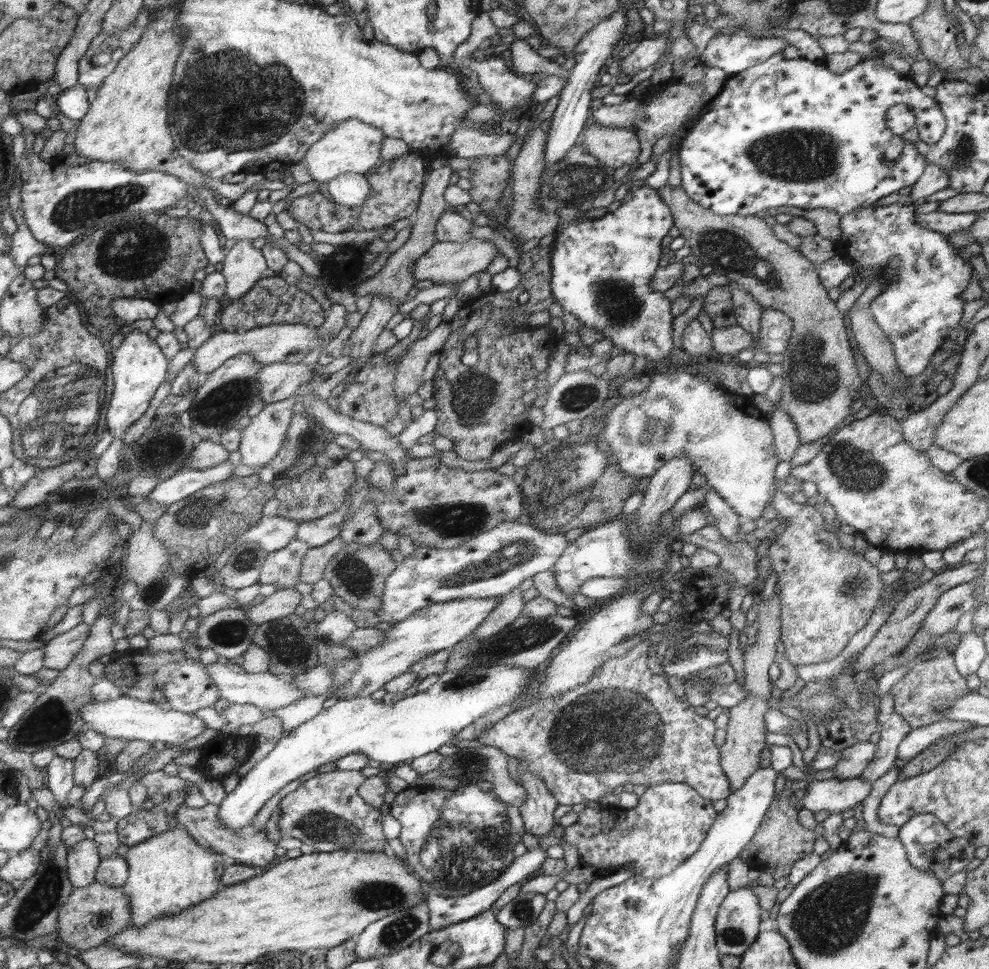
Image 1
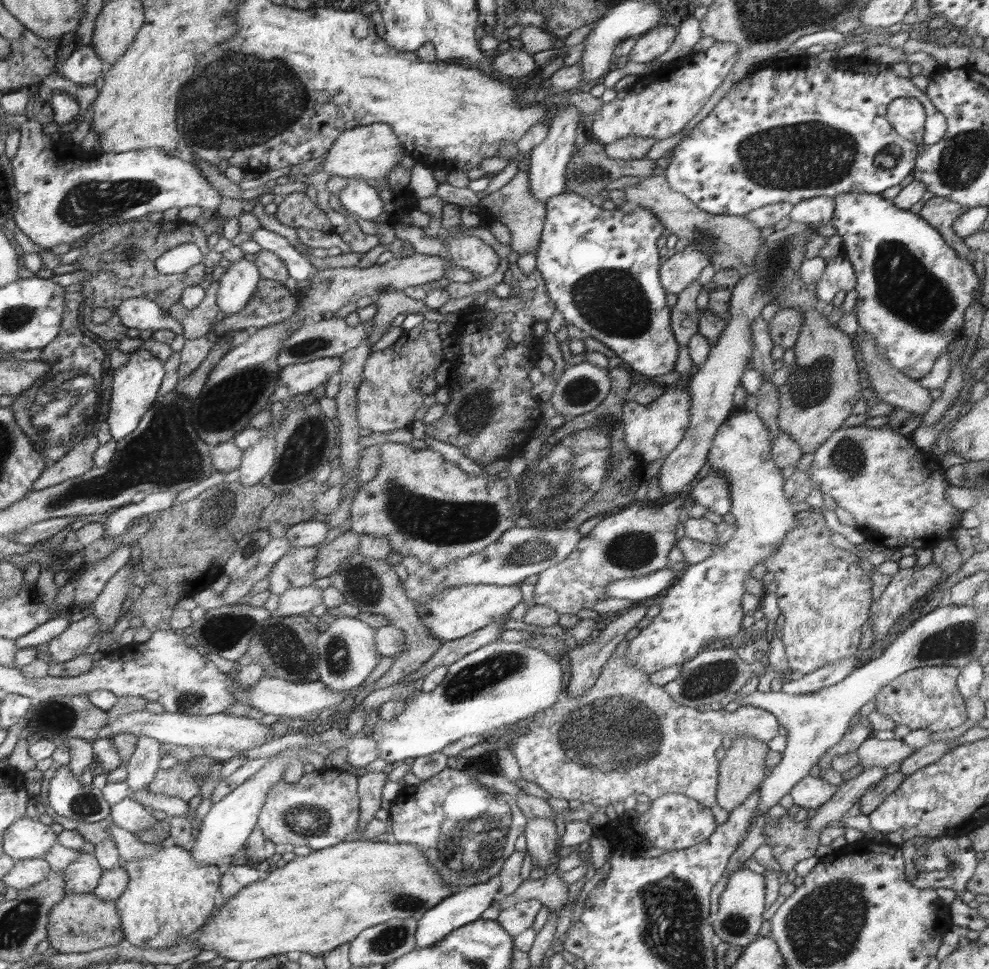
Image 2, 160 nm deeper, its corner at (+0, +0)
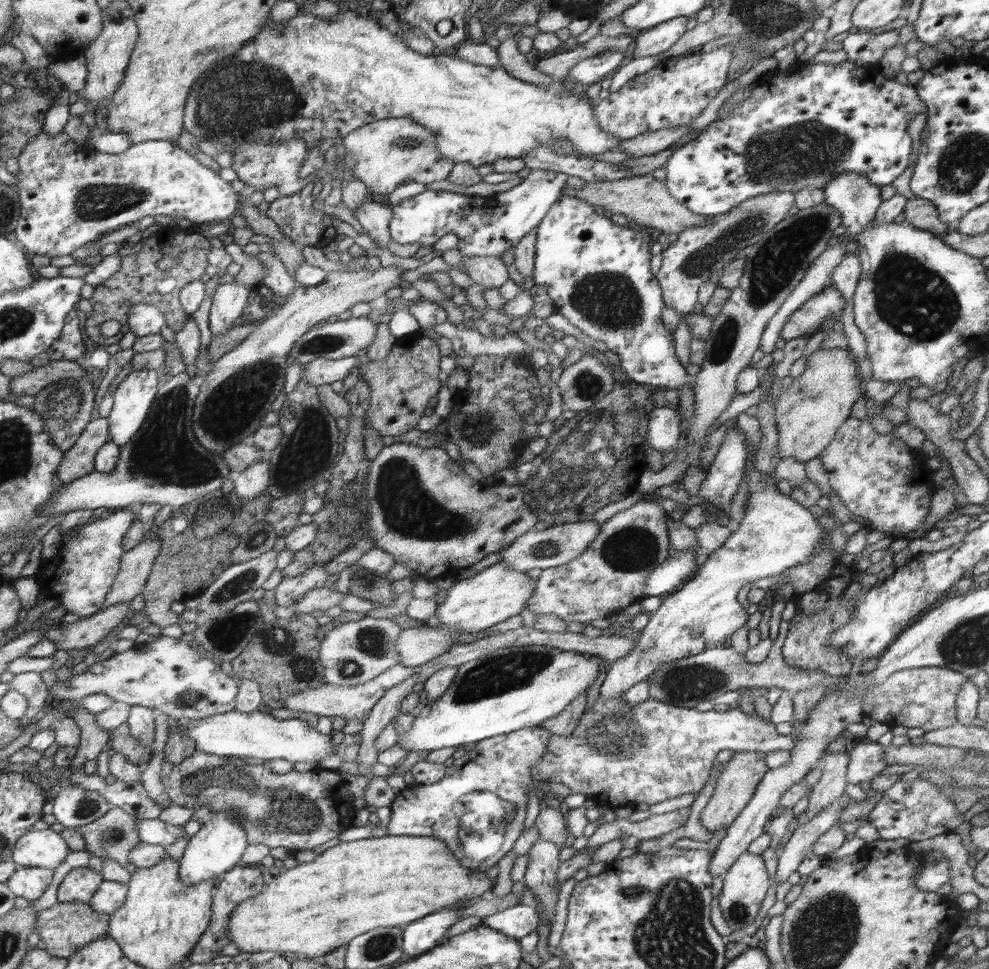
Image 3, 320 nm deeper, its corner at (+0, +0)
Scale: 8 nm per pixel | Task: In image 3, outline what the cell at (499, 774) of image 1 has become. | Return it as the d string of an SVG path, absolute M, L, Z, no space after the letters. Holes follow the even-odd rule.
M542 805L535 826L542 839L552 842L560 847L560 850L571 842L564 816L558 809L554 810L554 808Z

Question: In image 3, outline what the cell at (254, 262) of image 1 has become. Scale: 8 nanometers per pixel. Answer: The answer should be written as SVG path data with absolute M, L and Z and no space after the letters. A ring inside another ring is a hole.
M236 280L216 288L209 313L210 331L214 337L226 335L236 325L236 320L242 317L247 306L249 292L247 287L238 285Z

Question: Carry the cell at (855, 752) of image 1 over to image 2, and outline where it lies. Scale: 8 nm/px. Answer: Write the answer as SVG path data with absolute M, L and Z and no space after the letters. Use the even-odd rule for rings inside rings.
M870 736L855 750L860 757L858 766L870 769L887 768L891 764L902 763L915 750L902 739L879 740Z

